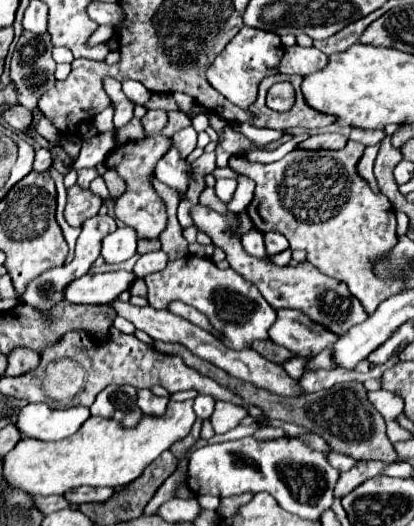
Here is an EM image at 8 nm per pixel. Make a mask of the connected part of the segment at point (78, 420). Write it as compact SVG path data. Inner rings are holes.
M28 403L18 413L16 429L24 437L40 441L58 441L74 435L88 417L90 411L82 405L68 409L52 409L46 403Z

